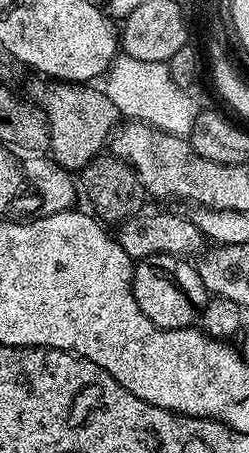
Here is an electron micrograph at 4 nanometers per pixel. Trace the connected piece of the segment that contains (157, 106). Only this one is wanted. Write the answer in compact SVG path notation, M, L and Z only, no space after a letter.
M119 53L110 63L110 69L104 75L104 89L108 100L116 104L123 119L147 122L149 126L169 134L189 135L200 109L199 103L194 103L191 91L172 80L172 72L167 63L135 60L123 53Z

